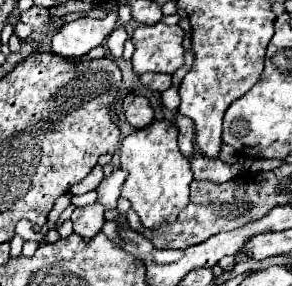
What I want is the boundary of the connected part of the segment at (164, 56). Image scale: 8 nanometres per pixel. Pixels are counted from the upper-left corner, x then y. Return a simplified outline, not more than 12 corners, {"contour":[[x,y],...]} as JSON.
{"contour":[[138,25],[134,73],[184,65],[178,25]]}

